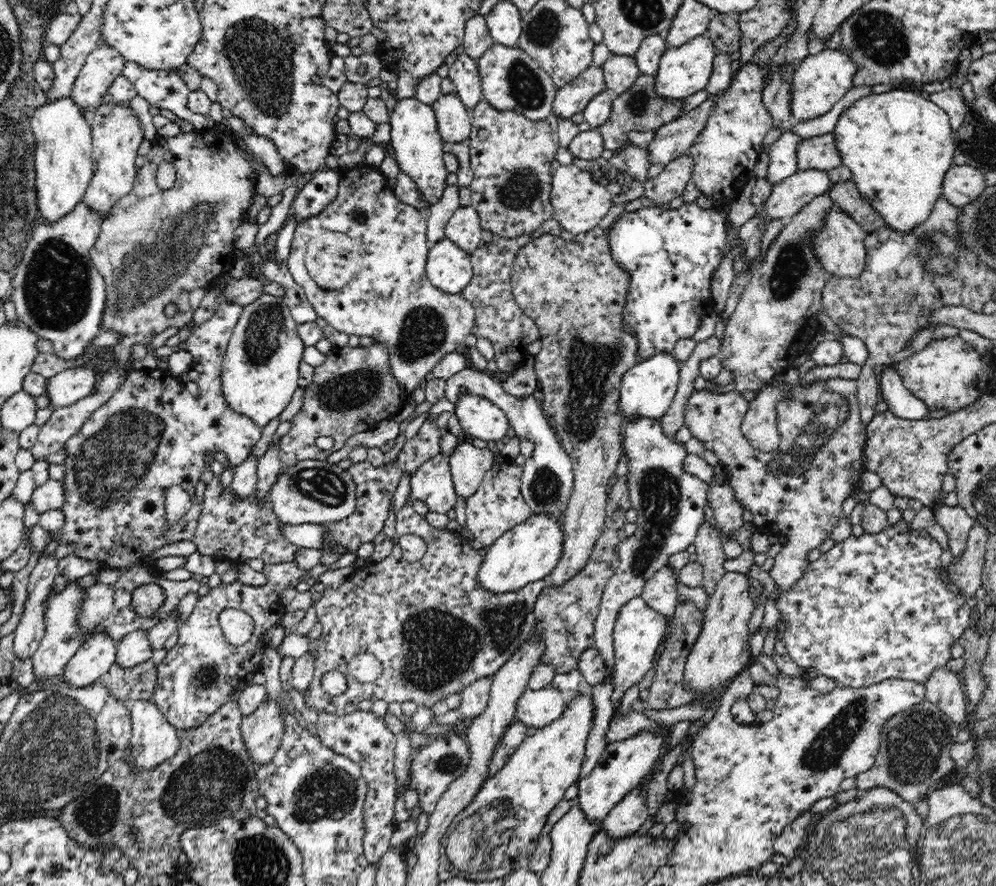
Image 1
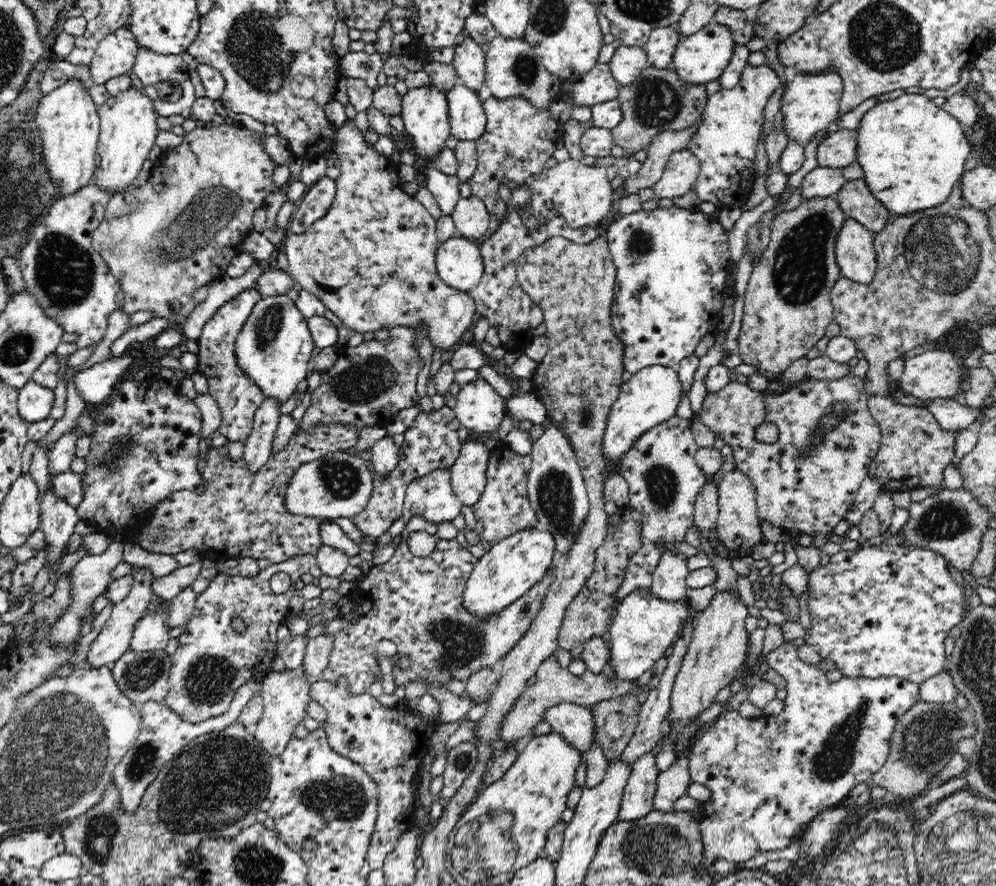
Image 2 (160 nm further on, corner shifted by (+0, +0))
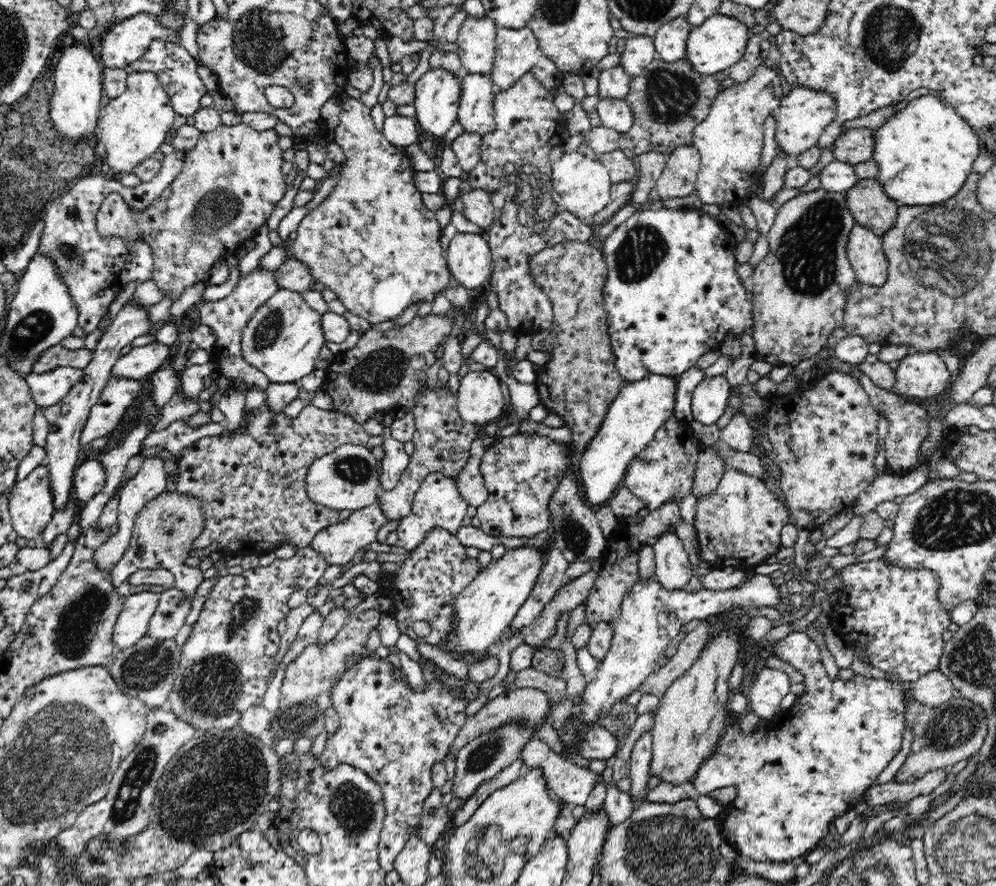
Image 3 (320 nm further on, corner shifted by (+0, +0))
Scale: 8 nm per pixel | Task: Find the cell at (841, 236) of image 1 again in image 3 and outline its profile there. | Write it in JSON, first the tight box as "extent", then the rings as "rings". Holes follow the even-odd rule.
{"extent":[847,224,888,287],"rings":[[[856,224],[850,231],[847,257],[858,282],[881,287],[888,278],[888,257],[883,251],[882,237],[870,228]]]}

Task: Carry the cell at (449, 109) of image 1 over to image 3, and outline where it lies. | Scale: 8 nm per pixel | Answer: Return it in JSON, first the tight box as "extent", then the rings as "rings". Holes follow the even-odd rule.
{"extent":[457,72,496,135],"rings":[[[478,72],[463,78],[463,91],[457,112],[457,120],[466,132],[485,135],[496,130],[494,83],[491,73]]]}

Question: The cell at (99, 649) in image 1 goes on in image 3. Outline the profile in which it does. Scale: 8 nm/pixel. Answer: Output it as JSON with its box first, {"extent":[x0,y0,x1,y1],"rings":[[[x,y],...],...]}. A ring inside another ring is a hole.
{"extent":[113,590,161,650],"rings":[[[148,590],[124,598],[122,612],[113,630],[117,650],[133,646],[147,635],[150,619],[158,608],[161,594]]]}

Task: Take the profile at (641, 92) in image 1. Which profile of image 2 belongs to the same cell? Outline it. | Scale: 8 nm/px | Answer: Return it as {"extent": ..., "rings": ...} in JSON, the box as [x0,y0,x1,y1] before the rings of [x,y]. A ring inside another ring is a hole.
{"extent":[611,66,707,155],"rings":[[[655,66],[645,68],[640,76],[636,77],[630,84],[621,85],[618,100],[623,112],[622,120],[618,126],[611,131],[616,146],[623,148],[627,155],[636,154],[640,150],[647,150],[655,136],[666,131],[683,131],[694,123],[700,122],[707,100],[705,84],[692,84],[684,82],[673,67],[656,68]]]}

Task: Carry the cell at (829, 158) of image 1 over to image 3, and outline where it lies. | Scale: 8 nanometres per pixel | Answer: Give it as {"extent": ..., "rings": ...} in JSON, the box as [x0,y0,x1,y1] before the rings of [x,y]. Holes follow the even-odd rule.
{"extent":[835,127,875,165],"rings":[[[858,127],[844,131],[836,140],[835,160],[858,165],[874,158],[875,130]]]}

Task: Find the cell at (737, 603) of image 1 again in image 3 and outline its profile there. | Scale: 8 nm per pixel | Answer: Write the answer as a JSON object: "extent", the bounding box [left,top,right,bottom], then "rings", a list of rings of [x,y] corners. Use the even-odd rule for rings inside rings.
{"extent":[650,631,743,785],"rings":[[[720,631],[718,636],[702,651],[700,658],[695,660],[694,664],[680,678],[677,678],[660,698],[661,701],[654,712],[650,730],[653,736],[650,776],[657,776],[660,782],[664,781],[670,785],[693,783],[700,765],[715,753],[714,748],[732,717],[727,707],[731,698],[729,676],[738,660],[738,652],[740,652],[738,640],[742,639],[743,635],[739,632],[734,636],[728,636],[728,632]]]}

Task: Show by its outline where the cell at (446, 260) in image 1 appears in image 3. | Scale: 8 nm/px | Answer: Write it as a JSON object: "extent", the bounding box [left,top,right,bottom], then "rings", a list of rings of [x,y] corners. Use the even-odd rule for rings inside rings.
{"extent":[447,232,493,289],"rings":[[[460,232],[447,248],[447,267],[455,282],[466,289],[486,285],[493,271],[486,235]]]}

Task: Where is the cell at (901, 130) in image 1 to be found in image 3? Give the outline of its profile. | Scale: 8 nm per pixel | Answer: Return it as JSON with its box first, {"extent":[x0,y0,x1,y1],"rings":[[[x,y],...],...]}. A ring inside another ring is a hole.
{"extent":[873,94,980,207],"rings":[[[930,94],[914,98],[906,109],[894,113],[884,126],[875,130],[873,160],[880,167],[877,179],[899,207],[928,206],[952,198],[963,187],[980,153],[979,136],[967,123],[967,119],[962,118],[941,97]]]}

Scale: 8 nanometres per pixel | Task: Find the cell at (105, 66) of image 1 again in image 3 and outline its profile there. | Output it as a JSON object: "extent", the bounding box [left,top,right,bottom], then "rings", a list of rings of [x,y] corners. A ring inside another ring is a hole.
{"extent":[95,12,181,68],"rings":[[[142,12],[114,24],[95,46],[104,68],[124,68],[134,60],[138,60],[156,39],[178,43],[181,40],[180,30],[174,31],[172,27],[164,27],[160,23],[159,16]]]}

